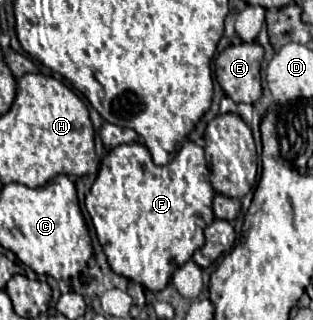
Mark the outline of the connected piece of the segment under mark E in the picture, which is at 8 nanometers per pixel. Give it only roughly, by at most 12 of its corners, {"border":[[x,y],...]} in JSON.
{"border":[[256,41],[226,47],[216,79],[236,103],[262,95]]}

